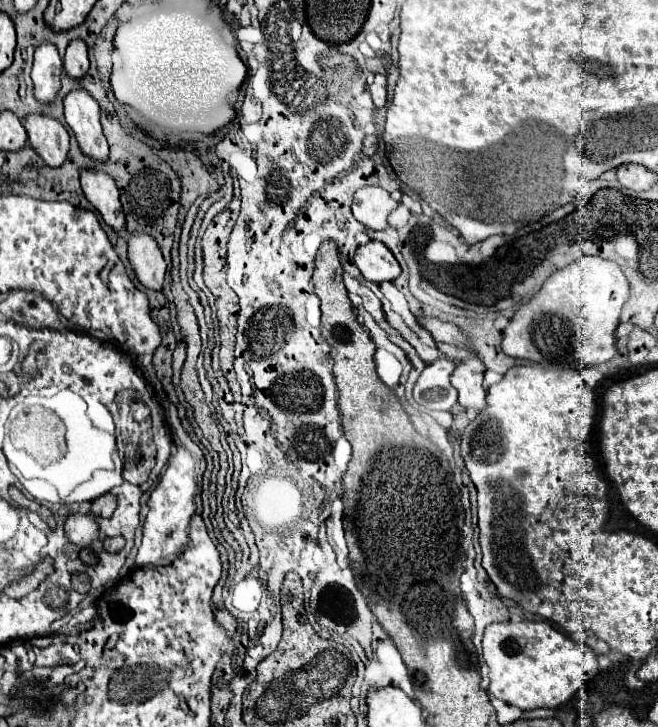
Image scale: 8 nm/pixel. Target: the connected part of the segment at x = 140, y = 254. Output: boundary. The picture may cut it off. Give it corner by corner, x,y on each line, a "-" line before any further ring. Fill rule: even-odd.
138,233
130,237
128,239
128,261
134,269
134,275
146,289
162,291
166,263
152,237
146,237
146,233

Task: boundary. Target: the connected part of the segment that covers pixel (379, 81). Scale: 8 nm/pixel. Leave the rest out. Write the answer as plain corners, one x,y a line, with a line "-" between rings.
374,75
374,81
370,85
370,93
376,107
386,105
386,75

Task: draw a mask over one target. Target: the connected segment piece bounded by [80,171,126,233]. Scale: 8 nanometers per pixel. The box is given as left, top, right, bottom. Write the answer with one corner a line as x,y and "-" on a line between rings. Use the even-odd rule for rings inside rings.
82,171
80,181
86,199
98,209
104,223
110,225
116,233
120,233
126,227
126,219
114,179
102,171

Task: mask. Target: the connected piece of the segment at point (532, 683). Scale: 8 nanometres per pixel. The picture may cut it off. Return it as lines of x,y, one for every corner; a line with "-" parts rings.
548,621
492,623
486,627
482,649
484,661
490,669
488,693
520,707
522,711
532,711
538,707
556,709
598,673
596,653
560,633

